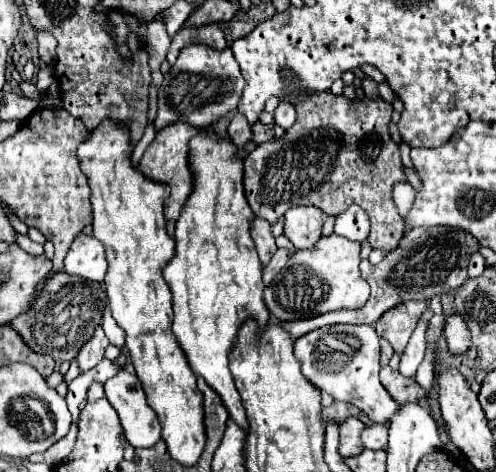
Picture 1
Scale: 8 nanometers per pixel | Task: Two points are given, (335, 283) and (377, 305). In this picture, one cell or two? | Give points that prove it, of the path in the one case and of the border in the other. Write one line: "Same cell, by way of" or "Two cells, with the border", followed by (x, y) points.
Two cells, with the border (296, 321), (315, 318), (317, 315), (324, 315), (329, 311), (360, 309), (363, 307), (370, 297), (370, 285), (363, 279), (359, 269), (362, 260)

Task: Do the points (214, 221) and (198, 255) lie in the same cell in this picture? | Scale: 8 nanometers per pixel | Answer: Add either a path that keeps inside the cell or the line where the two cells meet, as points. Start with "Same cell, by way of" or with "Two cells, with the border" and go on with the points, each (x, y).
Same cell, by way of (199, 240)

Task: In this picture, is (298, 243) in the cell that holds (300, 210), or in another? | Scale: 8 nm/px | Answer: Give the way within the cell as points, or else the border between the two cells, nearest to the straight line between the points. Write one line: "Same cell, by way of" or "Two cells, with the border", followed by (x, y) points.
Same cell, by way of (294, 227)

